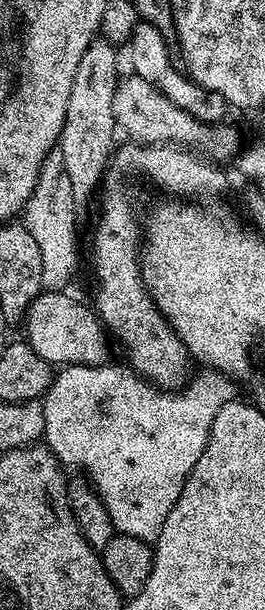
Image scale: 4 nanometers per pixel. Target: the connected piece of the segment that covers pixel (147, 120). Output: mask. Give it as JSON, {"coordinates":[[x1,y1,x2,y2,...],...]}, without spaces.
{"coordinates":[[130,74,126,80,124,77,114,90,114,118,116,127,122,133,125,131,130,141,138,144,180,146,214,162,232,161,243,148,241,136,235,129,227,128,229,126,225,124,200,124,179,106,175,106,175,102,163,95,150,80,136,74]]}

